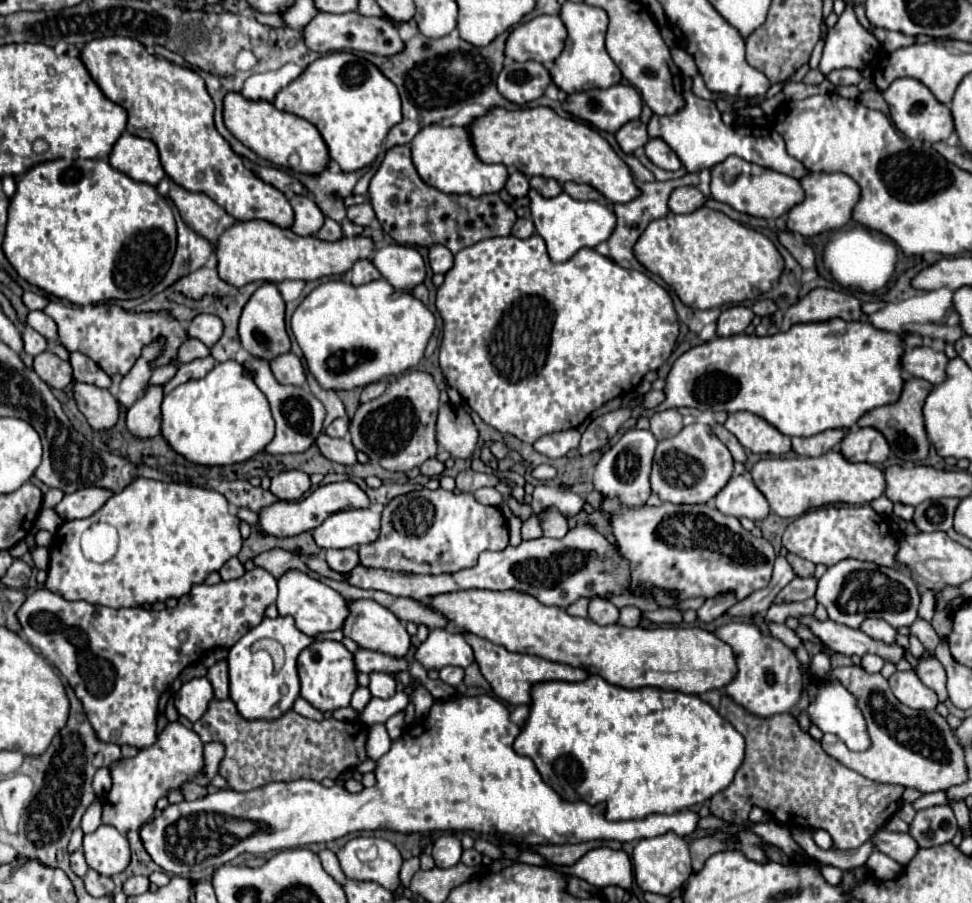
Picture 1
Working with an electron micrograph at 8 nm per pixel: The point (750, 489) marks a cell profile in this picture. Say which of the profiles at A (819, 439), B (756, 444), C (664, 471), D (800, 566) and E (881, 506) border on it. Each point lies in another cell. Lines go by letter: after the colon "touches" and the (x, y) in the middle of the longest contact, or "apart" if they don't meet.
A: apart
B: apart
C: touches (721, 489)
D: apart
E: apart

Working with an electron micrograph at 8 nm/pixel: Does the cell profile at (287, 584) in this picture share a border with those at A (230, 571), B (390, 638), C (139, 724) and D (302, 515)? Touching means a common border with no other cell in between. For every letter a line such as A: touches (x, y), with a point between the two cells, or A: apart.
A: apart
B: touches (347, 616)
C: touches (277, 591)
D: apart

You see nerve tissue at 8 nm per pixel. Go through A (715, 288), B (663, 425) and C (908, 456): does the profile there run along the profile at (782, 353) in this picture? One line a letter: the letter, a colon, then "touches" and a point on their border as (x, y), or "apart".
A: apart
B: touches (662, 410)
C: touches (884, 404)

